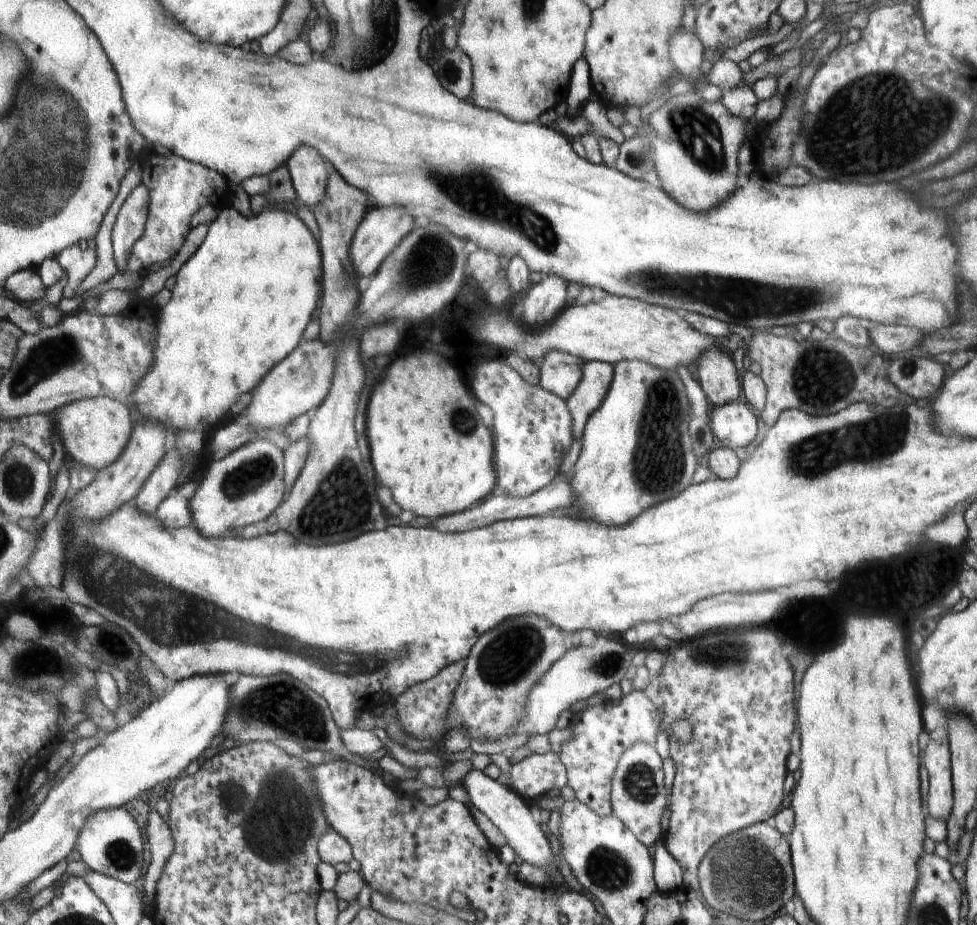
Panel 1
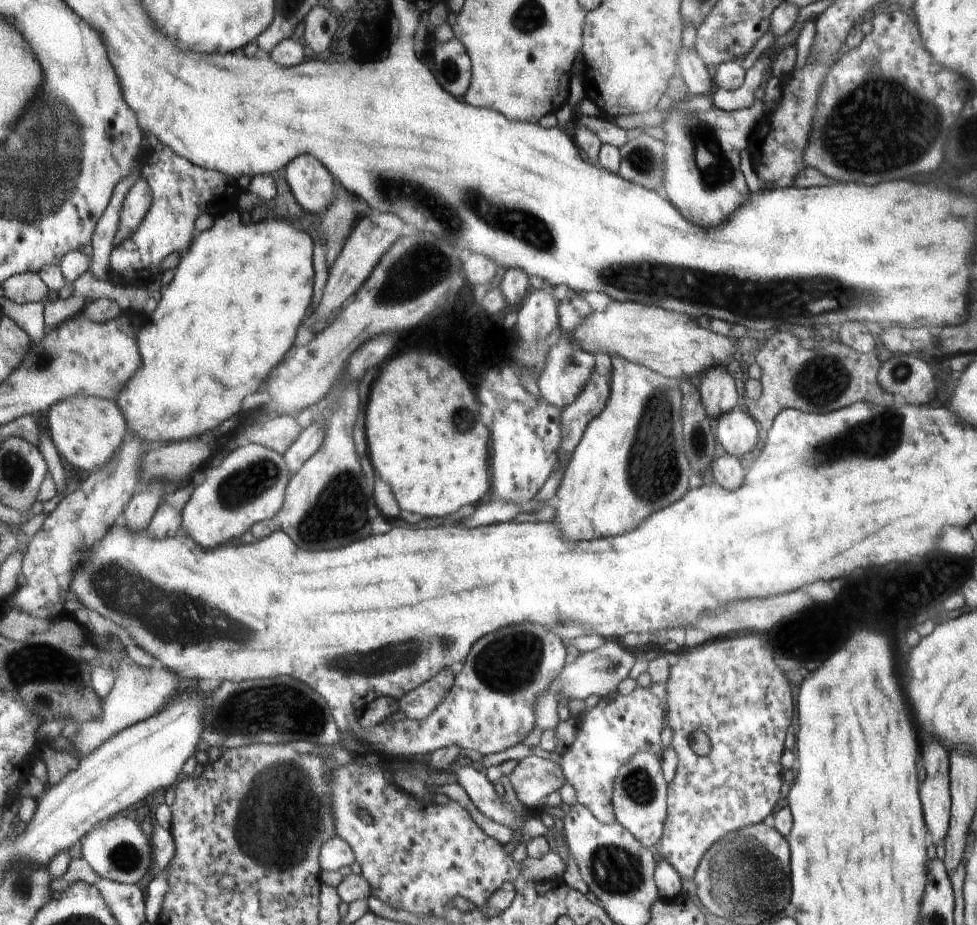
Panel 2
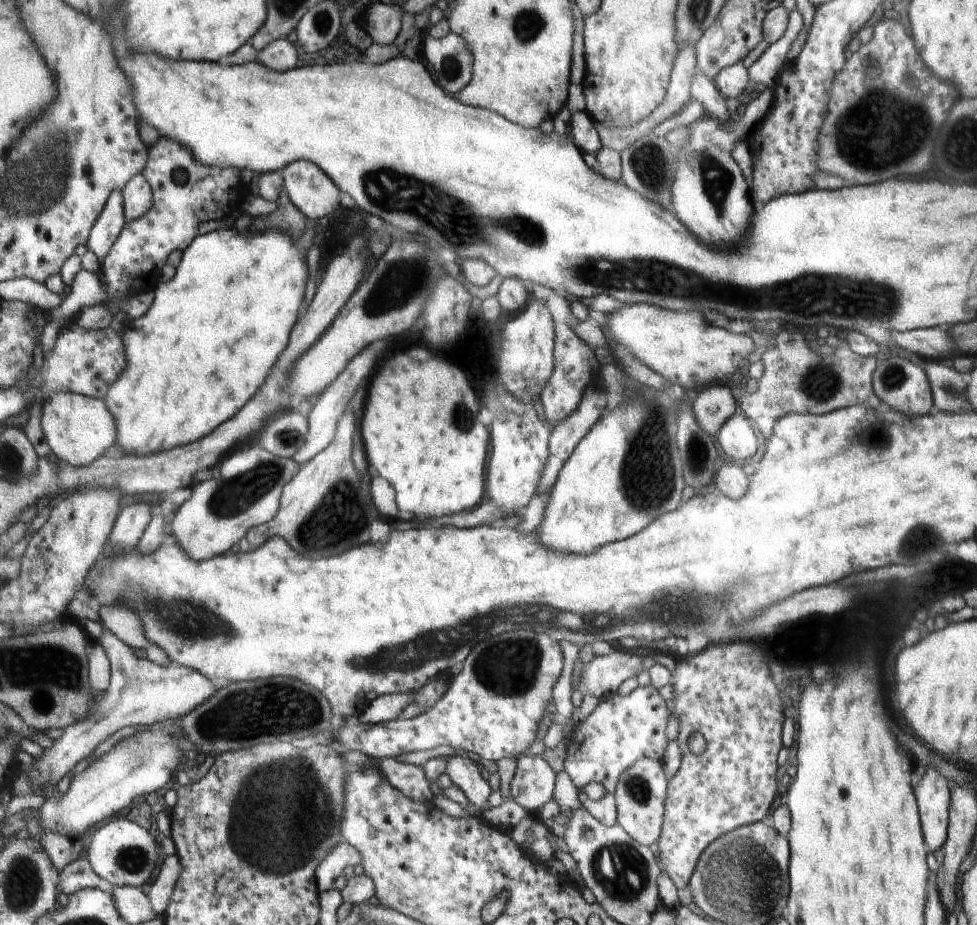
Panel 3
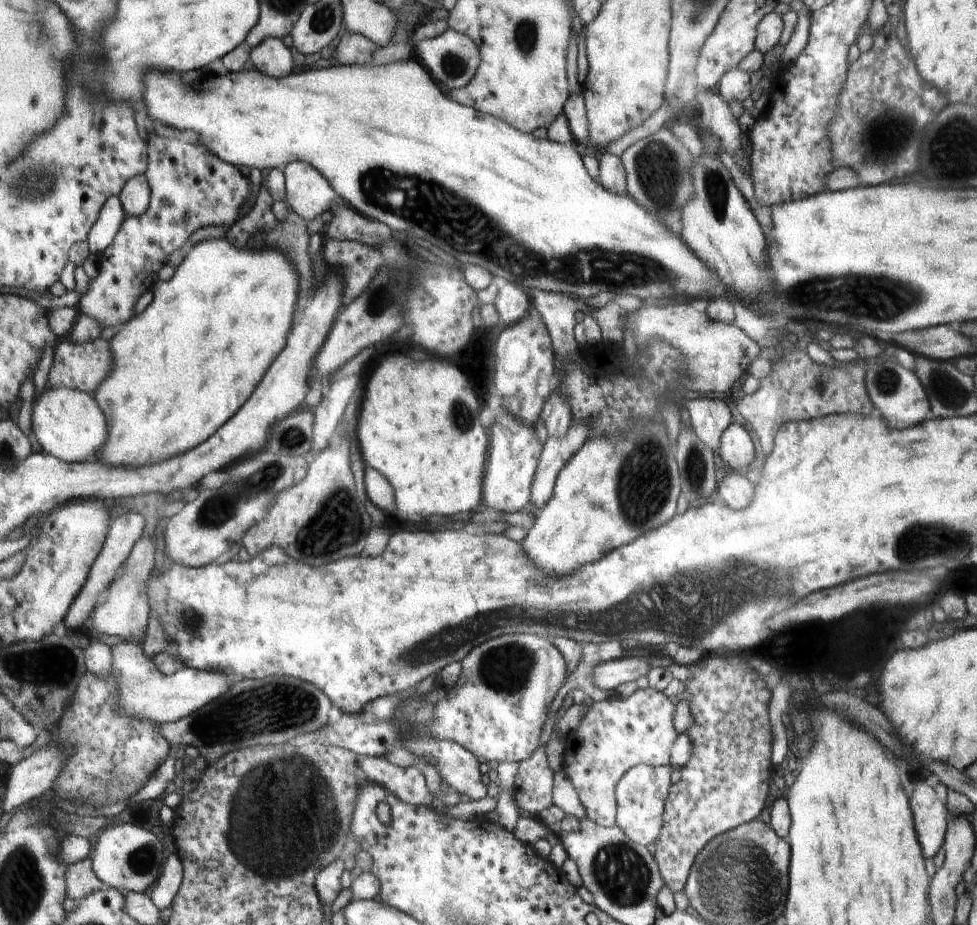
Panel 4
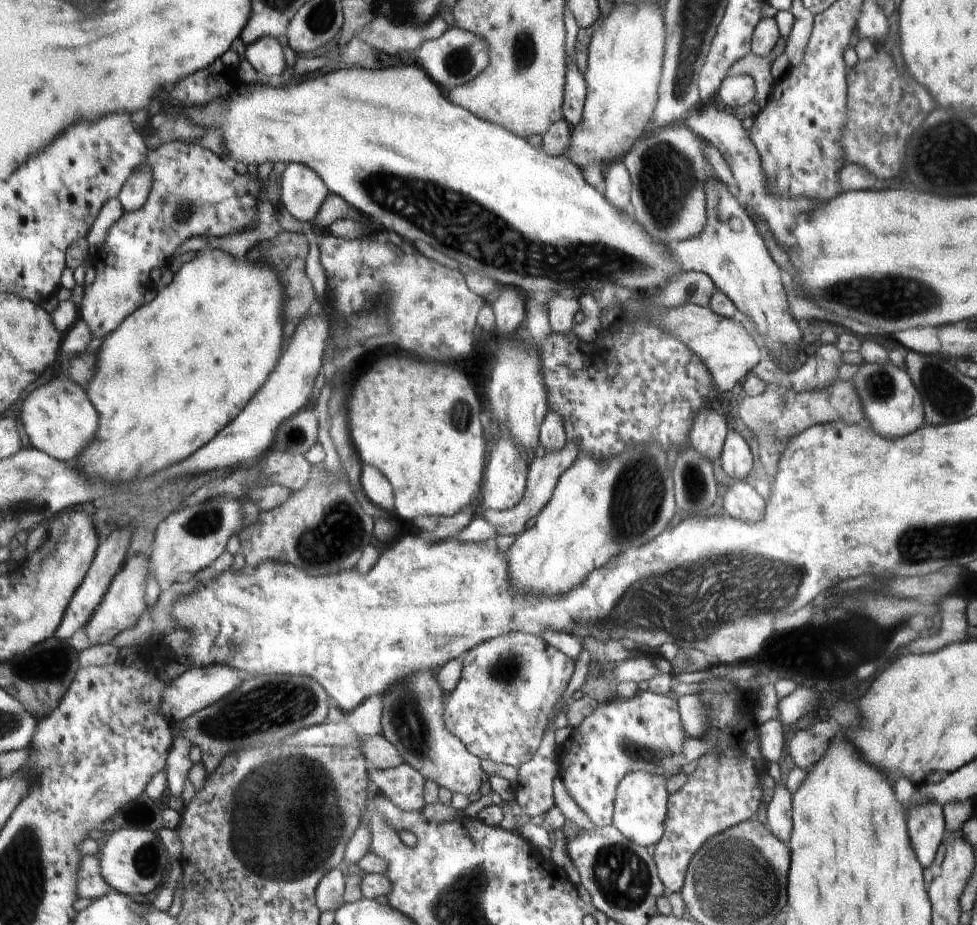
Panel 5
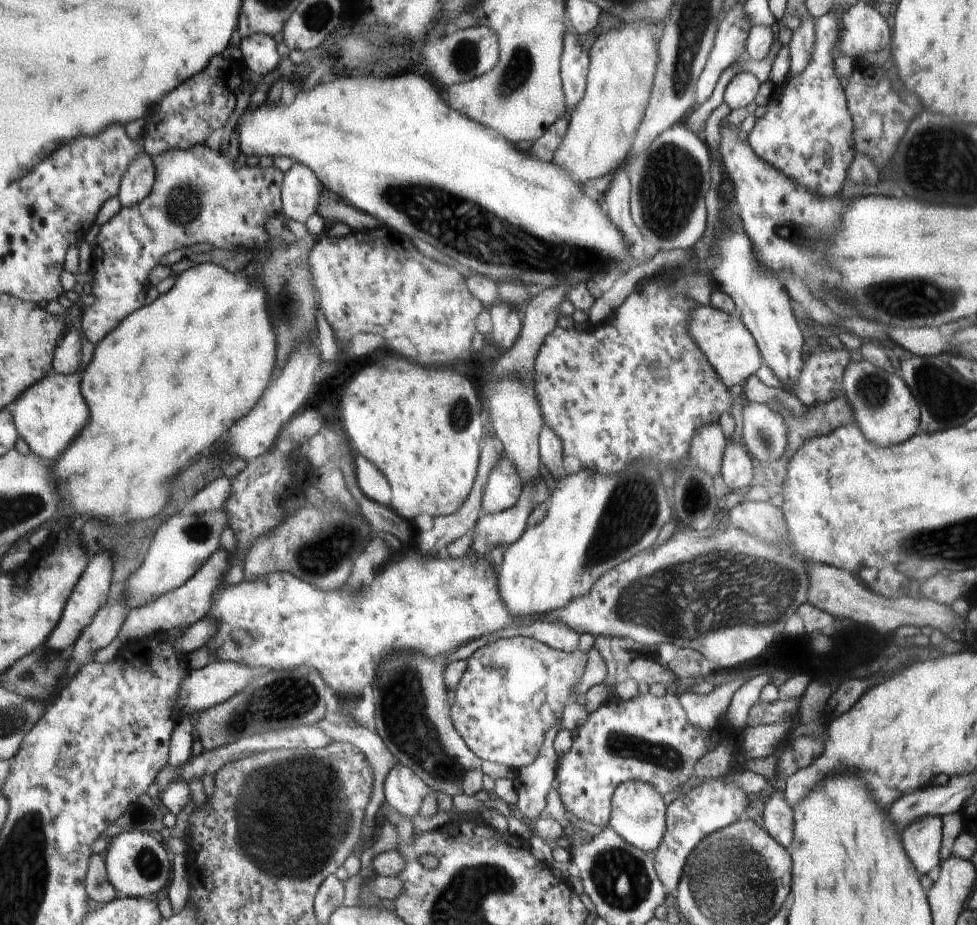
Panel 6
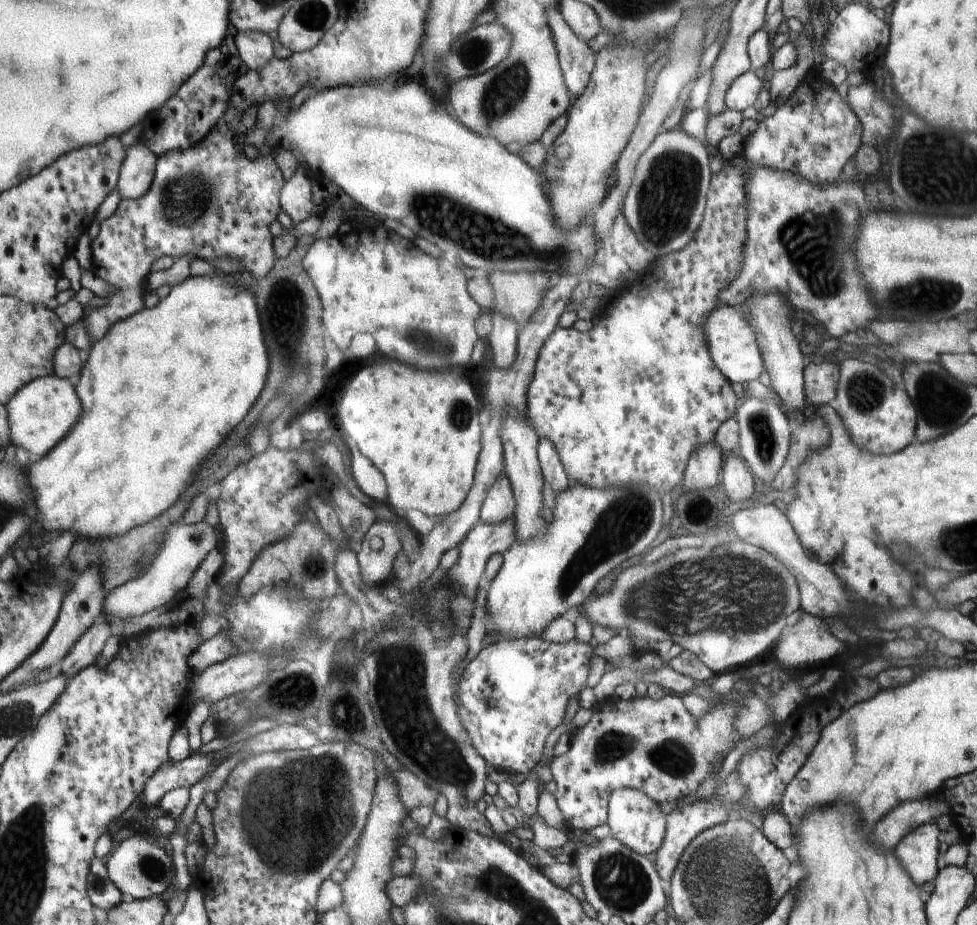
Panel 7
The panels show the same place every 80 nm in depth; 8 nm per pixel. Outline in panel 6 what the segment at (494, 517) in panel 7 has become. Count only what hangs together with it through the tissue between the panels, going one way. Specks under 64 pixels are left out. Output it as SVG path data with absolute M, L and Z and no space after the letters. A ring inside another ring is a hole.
M500 452L498 464L490 471L481 502L482 513L501 513L514 507L523 494L523 480L515 471L515 466Z

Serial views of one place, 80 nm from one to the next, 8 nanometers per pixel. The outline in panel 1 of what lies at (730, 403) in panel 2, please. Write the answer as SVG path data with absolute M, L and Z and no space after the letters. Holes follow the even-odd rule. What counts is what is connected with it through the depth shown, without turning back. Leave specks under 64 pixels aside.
M716 348L705 353L698 362L698 372L696 373L696 379L704 391L710 407L722 407L726 403L735 403L740 398L740 394L742 394L734 364L726 358L726 355L728 355L726 352L725 354L720 354L720 351L722 351L720 348Z

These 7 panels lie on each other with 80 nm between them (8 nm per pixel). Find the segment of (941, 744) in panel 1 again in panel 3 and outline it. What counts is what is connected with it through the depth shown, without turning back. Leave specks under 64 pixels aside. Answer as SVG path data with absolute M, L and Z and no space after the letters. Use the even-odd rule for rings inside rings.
M930 765L916 788L916 800L920 800L918 807L923 835L928 848L932 850L940 850L945 846L944 842L947 842L948 810L951 810L948 785L945 776Z

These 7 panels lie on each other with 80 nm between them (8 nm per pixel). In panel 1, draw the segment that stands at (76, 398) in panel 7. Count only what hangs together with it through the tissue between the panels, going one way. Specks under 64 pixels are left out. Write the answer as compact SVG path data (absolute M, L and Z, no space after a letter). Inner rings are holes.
M90 397L71 402L63 407L56 422L57 434L64 444L65 450L77 462L90 469L103 468L114 464L126 451L131 442L134 430L134 415L123 401L110 397Z

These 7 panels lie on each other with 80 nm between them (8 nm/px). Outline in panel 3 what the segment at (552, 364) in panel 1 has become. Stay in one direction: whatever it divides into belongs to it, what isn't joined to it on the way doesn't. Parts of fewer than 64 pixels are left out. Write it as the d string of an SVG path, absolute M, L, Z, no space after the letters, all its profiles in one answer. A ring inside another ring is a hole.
M526 283L525 287L531 298L547 307L553 320L555 330L553 346L554 372L548 379L545 388L542 389L539 398L542 402L542 410L545 412L545 418L556 428L562 421L568 419L573 412L576 412L579 402L583 399L583 392L591 383L590 379L594 371L598 369L600 362L595 350L582 341L566 323L566 316L570 312L571 302L567 301L566 297L556 294L554 289L539 284Z

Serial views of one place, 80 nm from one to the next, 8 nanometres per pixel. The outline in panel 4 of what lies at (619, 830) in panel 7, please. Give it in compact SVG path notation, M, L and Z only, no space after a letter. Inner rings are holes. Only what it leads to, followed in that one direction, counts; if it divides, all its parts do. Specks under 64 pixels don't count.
M636 765L627 771L618 782L616 825L636 844L645 847L657 842L662 826L662 814L666 814L666 794L671 788L670 774L673 768L655 767L652 765Z

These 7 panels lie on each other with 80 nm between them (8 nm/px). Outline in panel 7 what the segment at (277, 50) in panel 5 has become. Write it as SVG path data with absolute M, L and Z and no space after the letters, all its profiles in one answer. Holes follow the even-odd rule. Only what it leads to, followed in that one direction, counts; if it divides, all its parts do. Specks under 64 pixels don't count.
M246 31L238 35L236 46L239 57L249 69L257 69L274 58L273 41L266 33Z

